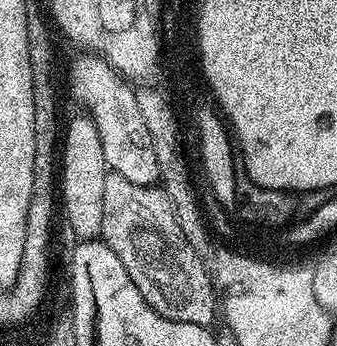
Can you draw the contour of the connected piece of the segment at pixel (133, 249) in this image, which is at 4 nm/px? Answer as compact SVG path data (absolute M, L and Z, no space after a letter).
M106 174L103 181L103 225L100 238L109 246L111 253L123 261L123 269L127 269L127 277L135 281L135 289L143 293L143 301L155 309L163 317L171 321L194 323L200 327L212 328L215 319L215 288L207 267L201 264L202 256L193 251L180 231L179 221L173 211L173 203L165 195L160 186L144 187L135 185L135 181L127 181L127 177Z

